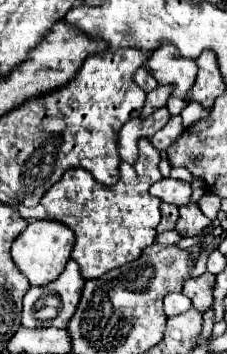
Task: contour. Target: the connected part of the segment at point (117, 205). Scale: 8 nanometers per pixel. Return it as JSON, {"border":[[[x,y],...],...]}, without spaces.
{"border":[[[146,138],[138,142],[138,148],[138,162],[120,164],[120,180],[114,188],[106,188],[98,184],[86,170],[74,168],[68,170],[62,180],[44,194],[38,206],[18,206],[18,212],[24,220],[56,220],[70,226],[70,230],[76,234],[72,260],[78,262],[82,278],[86,280],[100,278],[114,268],[138,260],[144,248],[154,244],[156,226],[160,222],[160,202],[158,198],[150,196],[148,188],[162,180],[158,170],[160,152]]]}

